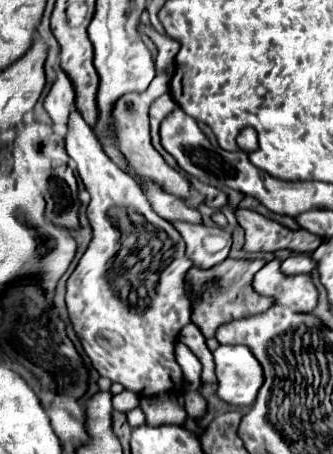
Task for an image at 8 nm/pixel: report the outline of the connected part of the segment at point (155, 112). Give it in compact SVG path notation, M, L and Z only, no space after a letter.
M162 94L160 98L156 98L154 102L152 102L152 106L150 106L150 128L152 128L152 144L154 144L154 148L168 160L168 162L172 162L174 164L174 158L162 148L162 144L158 142L160 140L160 136L158 136L158 126L160 126L160 122L174 110L174 106L176 106L176 102L172 100L172 96L170 94Z

